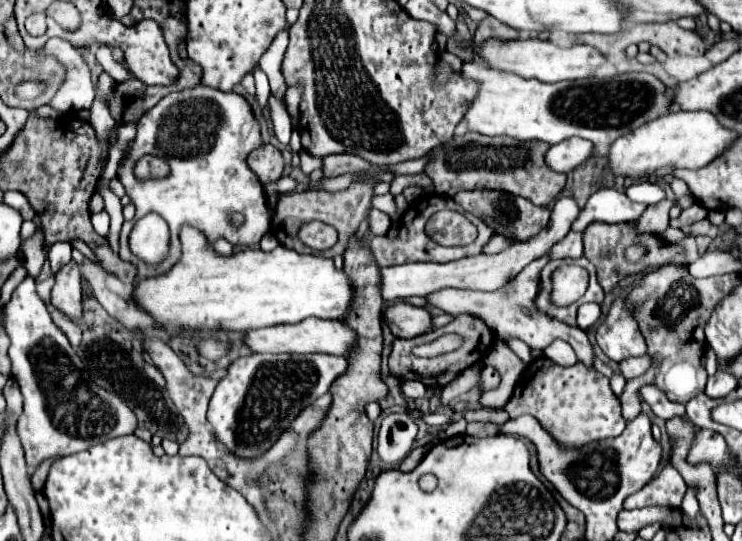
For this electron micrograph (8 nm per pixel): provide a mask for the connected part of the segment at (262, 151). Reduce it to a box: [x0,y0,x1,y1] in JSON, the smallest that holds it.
[247,143,284,184]

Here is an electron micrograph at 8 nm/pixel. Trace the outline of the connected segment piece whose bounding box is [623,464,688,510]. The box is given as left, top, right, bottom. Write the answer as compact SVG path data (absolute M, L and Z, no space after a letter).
M667 464L653 480L651 484L647 484L643 490L635 492L633 496L629 496L625 500L625 508L633 510L633 508L643 508L643 506L651 506L651 504L659 504L659 506L681 506L681 500L687 491L685 480L681 478L681 474Z

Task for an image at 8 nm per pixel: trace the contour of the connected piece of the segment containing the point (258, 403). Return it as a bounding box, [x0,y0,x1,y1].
[207,354,347,460]

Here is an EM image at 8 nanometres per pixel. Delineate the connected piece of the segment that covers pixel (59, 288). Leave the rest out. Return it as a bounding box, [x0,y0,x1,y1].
[49,260,83,324]

